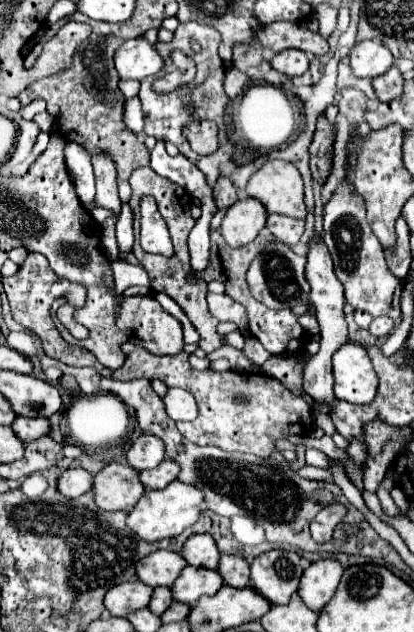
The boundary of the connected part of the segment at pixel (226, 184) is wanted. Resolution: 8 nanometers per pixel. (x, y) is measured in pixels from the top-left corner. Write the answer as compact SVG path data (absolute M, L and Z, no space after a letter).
M220 176L216 186L214 186L214 200L218 208L228 208L238 200L238 188L234 186L234 182L226 176Z

